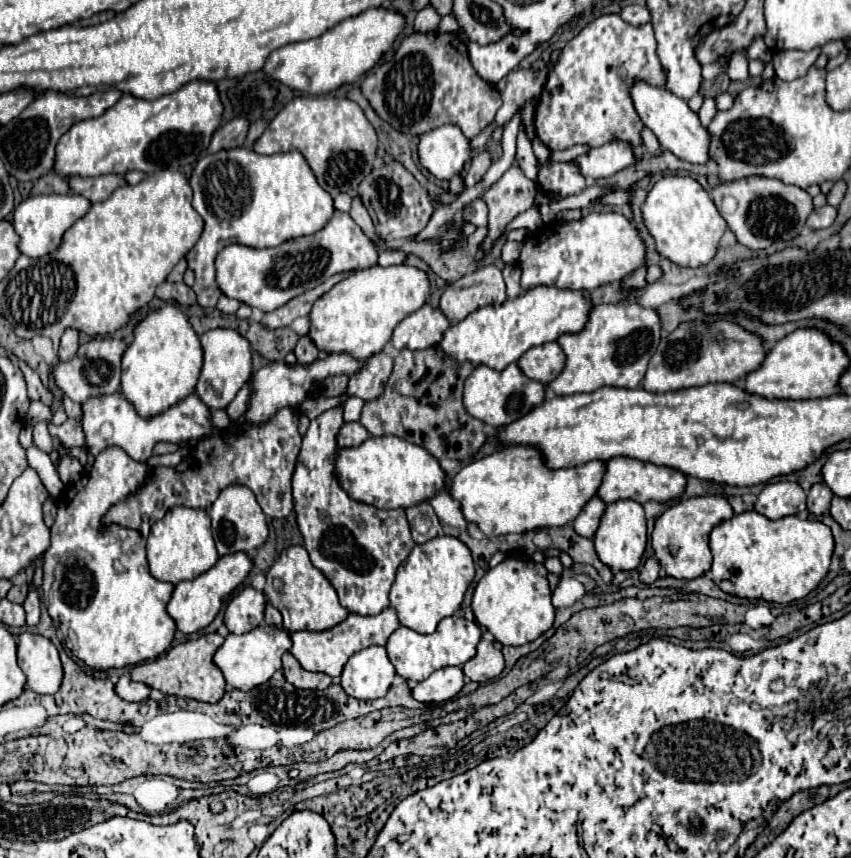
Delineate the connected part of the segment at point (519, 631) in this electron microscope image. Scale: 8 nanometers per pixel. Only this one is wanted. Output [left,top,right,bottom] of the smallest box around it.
[471,558,555,646]

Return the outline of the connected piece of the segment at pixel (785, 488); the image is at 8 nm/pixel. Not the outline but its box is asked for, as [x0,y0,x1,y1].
[755,482,805,520]

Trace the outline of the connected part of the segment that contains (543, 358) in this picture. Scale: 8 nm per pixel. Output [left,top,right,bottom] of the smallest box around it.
[519,342,565,384]

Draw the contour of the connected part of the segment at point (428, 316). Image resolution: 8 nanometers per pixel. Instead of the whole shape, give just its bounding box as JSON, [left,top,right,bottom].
[391,304,451,350]

